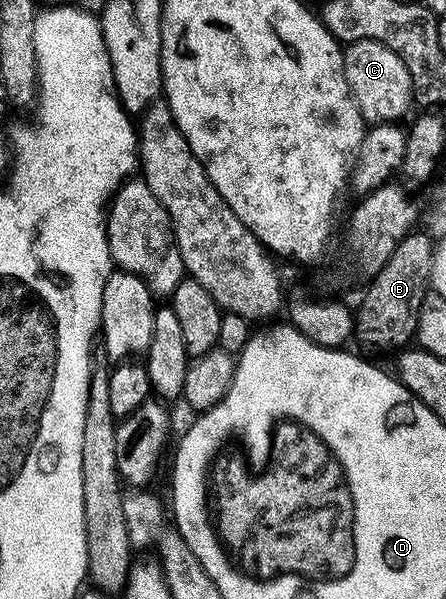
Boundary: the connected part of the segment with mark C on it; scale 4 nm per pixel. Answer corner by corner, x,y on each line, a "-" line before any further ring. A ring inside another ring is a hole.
363,39
348,42
344,46
343,52
345,54
343,71
347,79
347,87
366,122
373,125
397,123
402,120
400,117
409,108
414,108
411,75
403,63
403,59
399,59
399,55
395,55
395,51
391,51
391,47
371,39

